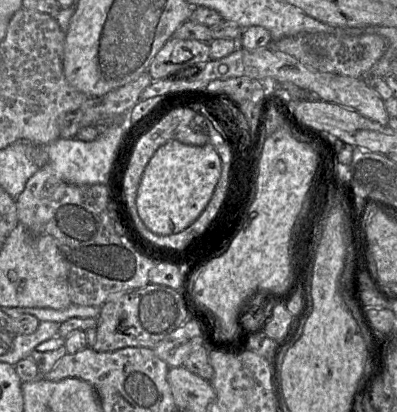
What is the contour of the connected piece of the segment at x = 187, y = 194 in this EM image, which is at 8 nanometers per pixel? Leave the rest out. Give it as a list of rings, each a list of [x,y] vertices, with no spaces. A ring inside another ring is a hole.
[[[172,140],[157,149],[140,180],[137,213],[145,227],[156,235],[177,234],[193,223],[208,205],[221,174],[221,160],[212,146],[183,144]]]

